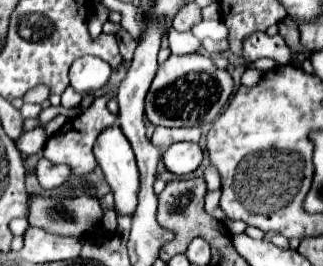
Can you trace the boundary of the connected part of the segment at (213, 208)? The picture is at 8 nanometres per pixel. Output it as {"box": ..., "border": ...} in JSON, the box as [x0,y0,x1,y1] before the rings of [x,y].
{"box":[205,191,225,221],"border":[[[209,191],[209,193],[205,195],[205,209],[207,209],[207,213],[209,213],[211,217],[215,217],[217,221],[225,221],[225,215],[223,215],[221,209],[219,209],[219,197],[221,197],[219,191]]]}

